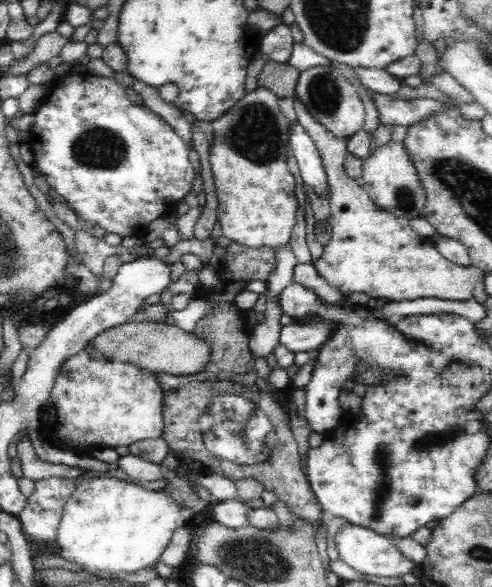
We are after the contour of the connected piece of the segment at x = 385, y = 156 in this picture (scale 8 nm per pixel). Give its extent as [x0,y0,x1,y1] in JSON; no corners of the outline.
[362,142,426,221]

